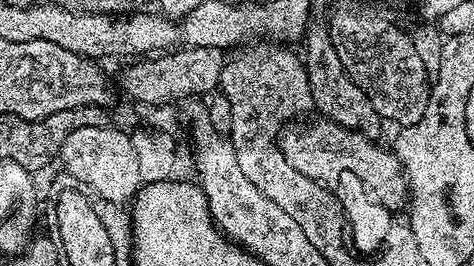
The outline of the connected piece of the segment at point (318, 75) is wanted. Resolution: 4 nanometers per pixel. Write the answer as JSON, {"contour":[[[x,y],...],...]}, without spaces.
{"contour":[[[319,21],[312,22],[307,29],[306,43],[305,66],[309,77],[309,89],[315,102],[314,110],[319,111],[318,114],[331,123],[361,133],[367,139],[378,140],[381,120],[377,109],[373,109],[373,101],[369,101],[369,97],[361,93],[361,89],[352,81],[349,73],[345,73],[345,65],[341,65],[341,57],[337,57],[337,49],[333,49],[330,30],[324,24],[322,27]]]}

